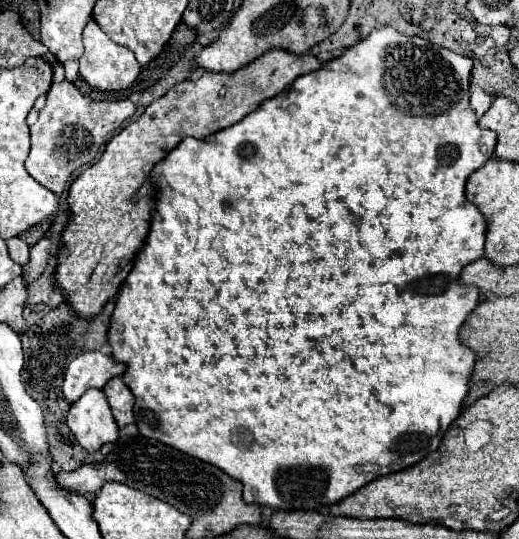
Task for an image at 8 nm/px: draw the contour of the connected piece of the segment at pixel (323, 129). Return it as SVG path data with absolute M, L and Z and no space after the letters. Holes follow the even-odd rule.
M375 28L371 34L363 40L359 40L355 46L347 48L339 58L329 60L325 66L321 66L317 72L309 72L299 76L287 90L283 90L279 96L265 100L255 112L247 114L241 122L219 130L203 140L197 138L185 138L177 148L173 148L153 170L151 170L151 184L155 184L155 208L151 214L151 226L149 234L145 238L143 250L137 254L133 268L127 276L127 280L121 284L119 296L115 300L115 310L109 322L107 342L111 346L111 358L115 362L121 362L127 366L127 372L123 374L123 382L129 386L129 390L135 394L135 422L139 426L139 432L147 438L161 440L167 446L173 446L189 456L195 456L203 462L209 462L235 480L243 482L243 500L247 504L261 504L271 506L277 510L315 510L329 504L335 504L343 500L345 496L353 494L361 486L373 482L379 476L409 468L423 460L429 452L435 452L441 444L443 434L447 432L449 424L459 416L463 398L469 392L469 378L475 364L475 354L459 342L459 328L465 322L465 318L471 314L471 310L479 302L479 290L473 286L459 284L461 270L479 258L483 258L483 246L485 246L485 218L483 214L467 202L465 198L465 182L469 174L473 174L477 168L485 164L493 156L497 134L493 130L483 130L477 126L477 116L469 106L469 76L473 70L473 62L467 56L455 54L451 50L445 50L441 46L435 46L419 36L403 36L395 28ZM383 86L387 94L391 96L391 104L383 98Z

